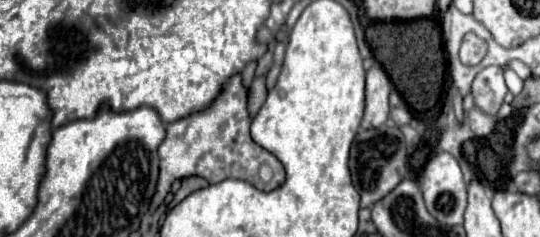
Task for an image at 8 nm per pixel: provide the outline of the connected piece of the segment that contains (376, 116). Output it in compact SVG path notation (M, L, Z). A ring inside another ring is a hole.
M372 65L366 73L366 111L362 119L362 129L382 127L388 119L390 105L390 79L386 77L384 69L380 65Z

